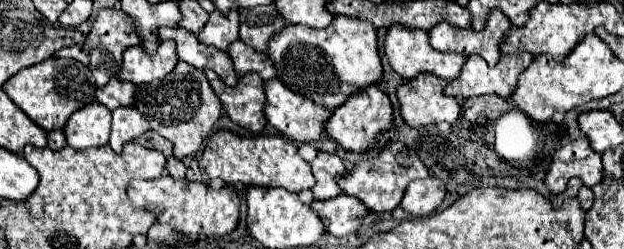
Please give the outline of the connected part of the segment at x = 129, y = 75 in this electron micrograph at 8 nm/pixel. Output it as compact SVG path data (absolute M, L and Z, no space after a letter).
M161 41L155 55L147 55L143 47L129 47L123 53L123 63L117 79L139 83L151 83L155 79L163 79L177 65L175 41Z

